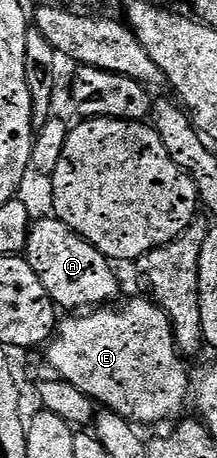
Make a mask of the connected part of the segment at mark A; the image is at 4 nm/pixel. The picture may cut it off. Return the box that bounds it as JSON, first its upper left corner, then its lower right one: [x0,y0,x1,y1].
[23,216,121,311]

